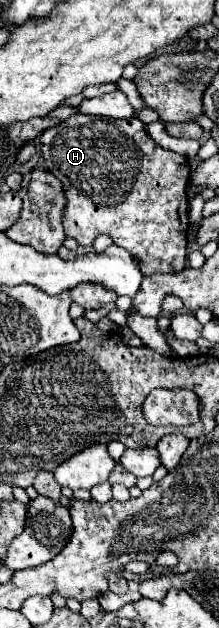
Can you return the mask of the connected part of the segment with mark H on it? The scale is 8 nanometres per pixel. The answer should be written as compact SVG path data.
M71 115L69 119L61 121L57 127L51 127L49 131L43 131L43 135L39 137L41 139L41 153L43 153L43 159L45 159L45 165L47 169L63 183L63 191L65 191L65 211L63 211L63 227L65 227L65 235L67 237L73 237L79 245L83 247L91 247L93 239L99 235L99 233L107 233L113 237L115 245L127 249L129 253L133 253L139 261L141 261L141 271L143 275L153 275L153 273L177 273L177 271L183 271L187 261L187 229L189 229L189 199L187 199L187 183L189 183L189 177L191 177L191 171L189 171L189 163L187 163L187 157L185 155L179 155L175 151L169 151L169 149L163 149L159 147L145 131L145 125L131 117L131 119L109 119L109 117L95 117L95 115Z

